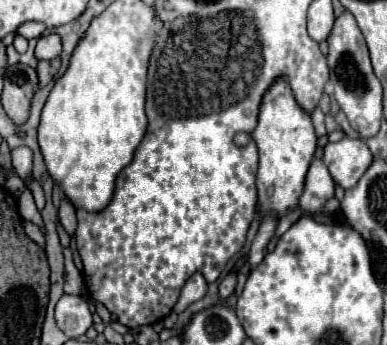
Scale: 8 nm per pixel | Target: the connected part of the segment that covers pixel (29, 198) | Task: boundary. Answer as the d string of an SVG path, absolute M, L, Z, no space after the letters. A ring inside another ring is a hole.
M28 186L24 188L22 196L18 198L18 208L20 208L20 214L24 216L24 220L30 220L30 222L38 224L38 226L40 226L40 230L44 232L40 212L38 212L38 208L36 208L36 204L34 204L34 196L32 196L32 190L30 190Z

